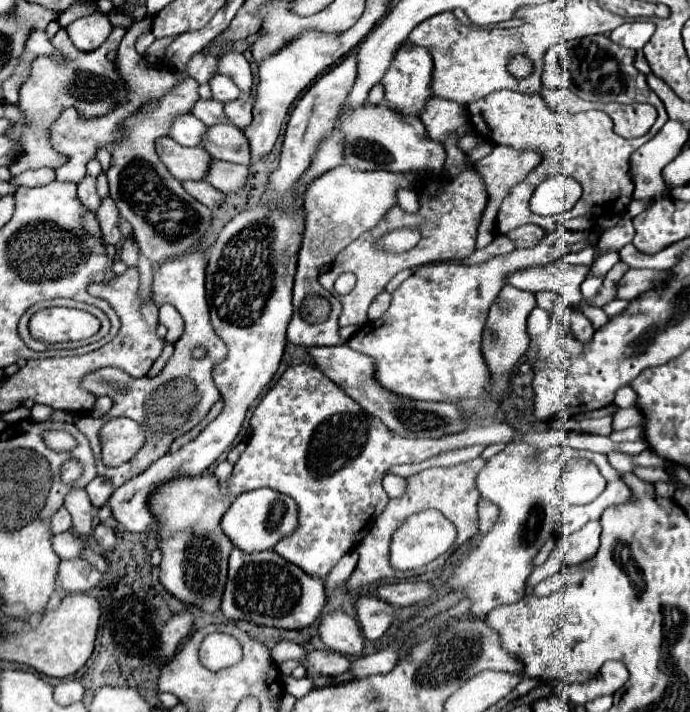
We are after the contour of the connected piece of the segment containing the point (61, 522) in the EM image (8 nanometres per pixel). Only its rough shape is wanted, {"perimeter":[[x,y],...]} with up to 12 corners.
{"perimeter":[[64,505],[52,515],[52,533],[70,529],[70,513]]}

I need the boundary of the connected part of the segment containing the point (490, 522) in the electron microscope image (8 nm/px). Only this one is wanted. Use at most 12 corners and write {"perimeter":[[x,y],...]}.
{"perimeter":[[489,501],[478,505],[479,533],[486,534],[500,510]]}

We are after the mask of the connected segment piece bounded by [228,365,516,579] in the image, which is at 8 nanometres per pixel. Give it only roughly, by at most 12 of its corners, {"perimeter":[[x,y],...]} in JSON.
{"perimeter":[[318,367],[260,399],[228,491],[298,505],[274,551],[308,575],[366,537],[388,467],[474,443],[398,437]]}

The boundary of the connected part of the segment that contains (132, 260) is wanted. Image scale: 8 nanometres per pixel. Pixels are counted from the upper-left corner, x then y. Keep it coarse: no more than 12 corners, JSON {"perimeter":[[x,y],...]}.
{"perimeter":[[132,238],[122,246],[120,260],[128,267],[138,264],[139,247]]}

